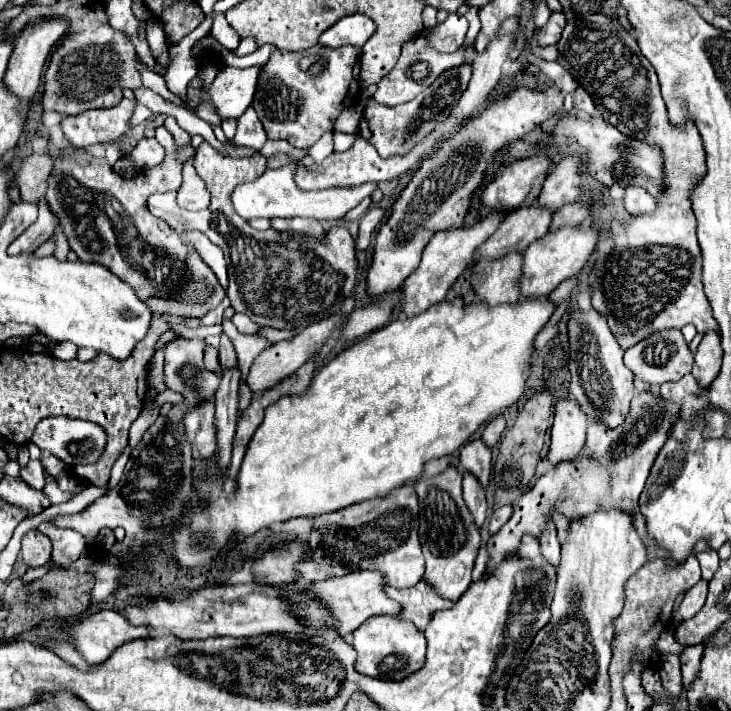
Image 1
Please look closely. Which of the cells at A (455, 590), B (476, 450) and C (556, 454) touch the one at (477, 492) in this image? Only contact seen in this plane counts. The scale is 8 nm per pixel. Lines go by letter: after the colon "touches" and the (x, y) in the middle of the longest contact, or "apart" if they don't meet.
A: touches (465, 504)
B: touches (476, 479)
C: apart

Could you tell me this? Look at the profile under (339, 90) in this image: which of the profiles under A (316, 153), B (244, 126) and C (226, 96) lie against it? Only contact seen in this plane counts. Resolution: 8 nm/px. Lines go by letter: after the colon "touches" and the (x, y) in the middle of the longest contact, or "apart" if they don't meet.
A: touches (319, 138)
B: touches (260, 121)
C: touches (257, 84)

